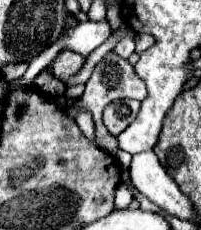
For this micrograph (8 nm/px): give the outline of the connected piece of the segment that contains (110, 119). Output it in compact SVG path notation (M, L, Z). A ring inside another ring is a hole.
M134 99L114 101L104 109L102 123L108 129L108 133L116 137L136 119L138 109L140 109L140 101L134 101Z

